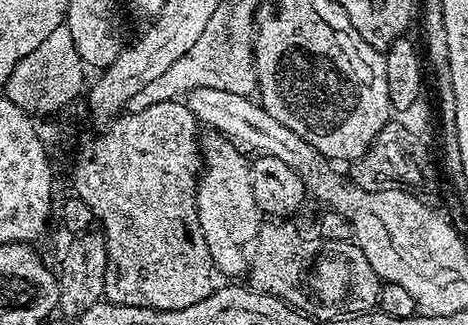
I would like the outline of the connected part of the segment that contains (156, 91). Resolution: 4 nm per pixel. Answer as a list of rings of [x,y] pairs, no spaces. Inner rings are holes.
[[[210,24],[200,33],[199,40],[163,74],[140,89],[126,102],[125,112],[140,112],[151,105],[181,98],[196,88],[212,88],[240,96],[251,96],[257,90],[254,61],[255,29],[248,29],[248,53],[216,53],[216,37],[210,37]]]

